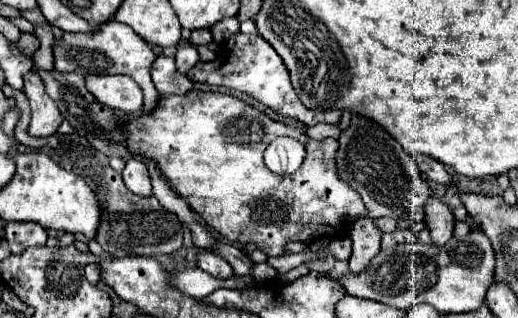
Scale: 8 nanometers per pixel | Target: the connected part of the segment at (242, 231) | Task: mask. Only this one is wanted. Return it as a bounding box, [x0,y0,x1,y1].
[130,90,366,256]

